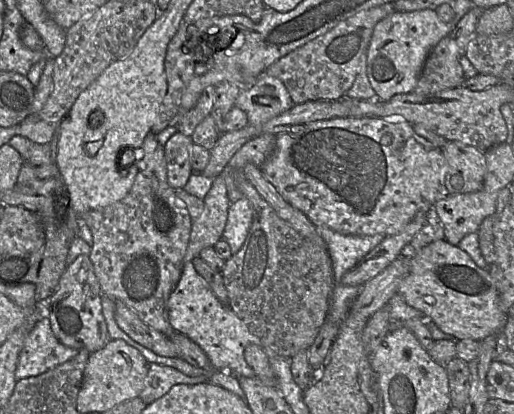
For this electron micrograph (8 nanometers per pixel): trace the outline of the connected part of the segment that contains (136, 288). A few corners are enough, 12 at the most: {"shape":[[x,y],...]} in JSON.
{"shape":[[149,132],[116,203],[83,214],[104,295],[169,337],[192,219]]}

